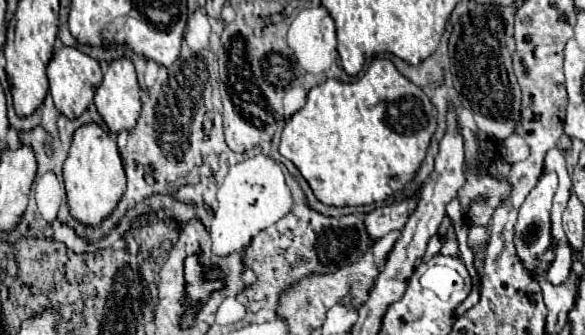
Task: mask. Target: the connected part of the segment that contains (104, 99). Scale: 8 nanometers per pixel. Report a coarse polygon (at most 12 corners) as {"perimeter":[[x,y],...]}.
{"perimeter":[[108,64],[94,106],[112,134],[140,116],[134,64]]}

